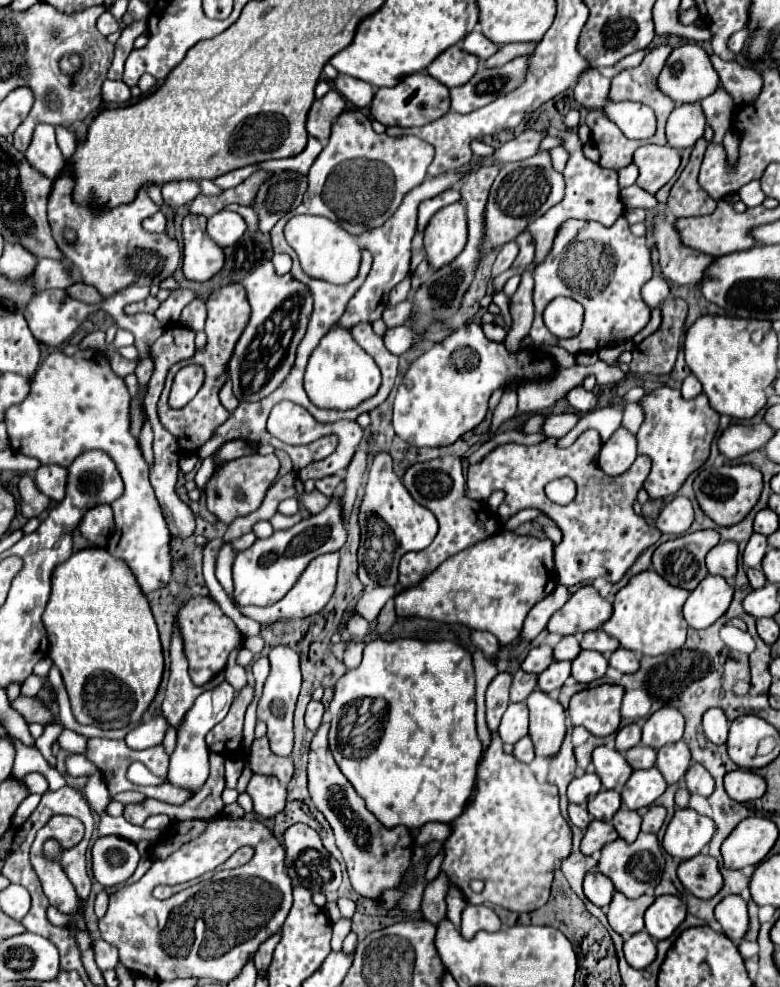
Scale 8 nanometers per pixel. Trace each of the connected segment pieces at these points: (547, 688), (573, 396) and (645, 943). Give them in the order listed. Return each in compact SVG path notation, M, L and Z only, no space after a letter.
M554 661L546 671L542 671L538 675L538 687L544 691L544 693L554 693L558 691L564 681L570 677L570 663L562 663L562 661Z
M574 387L574 389L566 395L566 399L568 399L568 403L570 403L576 411L580 411L580 413L588 413L588 411L596 409L596 403L598 403L598 395L586 391L584 387Z
M636 933L624 943L624 955L630 967L642 971L656 959L656 941L646 933Z

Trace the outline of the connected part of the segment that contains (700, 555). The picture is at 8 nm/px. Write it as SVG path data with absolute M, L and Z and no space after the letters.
M712 529L676 537L654 551L652 567L672 585L692 591L708 575L704 559L718 541L720 535Z

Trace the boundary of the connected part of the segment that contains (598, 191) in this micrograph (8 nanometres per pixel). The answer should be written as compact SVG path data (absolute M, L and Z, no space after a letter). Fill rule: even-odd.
M550 127L548 135L558 135L564 139L564 147L570 151L570 159L564 169L564 183L566 183L564 199L558 205L554 205L552 209L548 209L542 217L538 217L538 221L528 225L528 231L532 233L532 237L536 241L536 259L534 259L536 263L540 263L544 259L544 255L550 251L554 233L564 221L582 219L582 221L598 221L602 225L612 225L624 213L624 205L620 201L620 189L618 189L618 181L616 181L616 171L602 169L600 165L586 159L582 155L580 139L574 131L558 131L554 127Z

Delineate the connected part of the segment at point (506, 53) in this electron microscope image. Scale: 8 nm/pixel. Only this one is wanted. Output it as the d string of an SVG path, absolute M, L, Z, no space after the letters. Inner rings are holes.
M510 43L502 49L498 49L498 53L494 53L490 59L486 59L482 65L484 67L502 67L508 61L522 57L522 55L530 55L530 51L534 51L534 43Z

